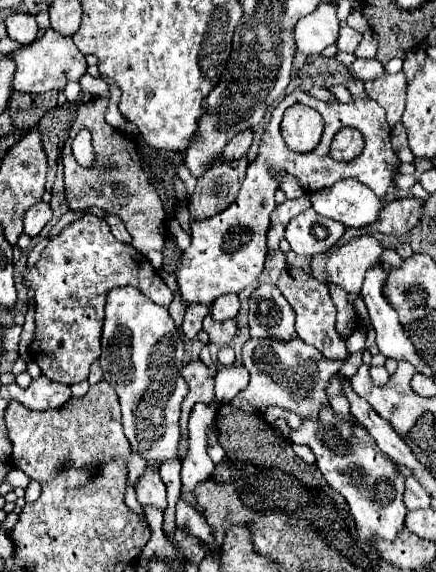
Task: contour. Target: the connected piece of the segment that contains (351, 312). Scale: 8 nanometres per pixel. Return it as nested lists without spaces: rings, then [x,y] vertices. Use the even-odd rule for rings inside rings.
[[[329,285],[329,291],[331,291],[331,299],[337,307],[337,333],[341,333],[343,339],[347,339],[357,327],[355,307],[353,307],[353,303],[349,303],[345,289],[341,289],[339,285]]]

